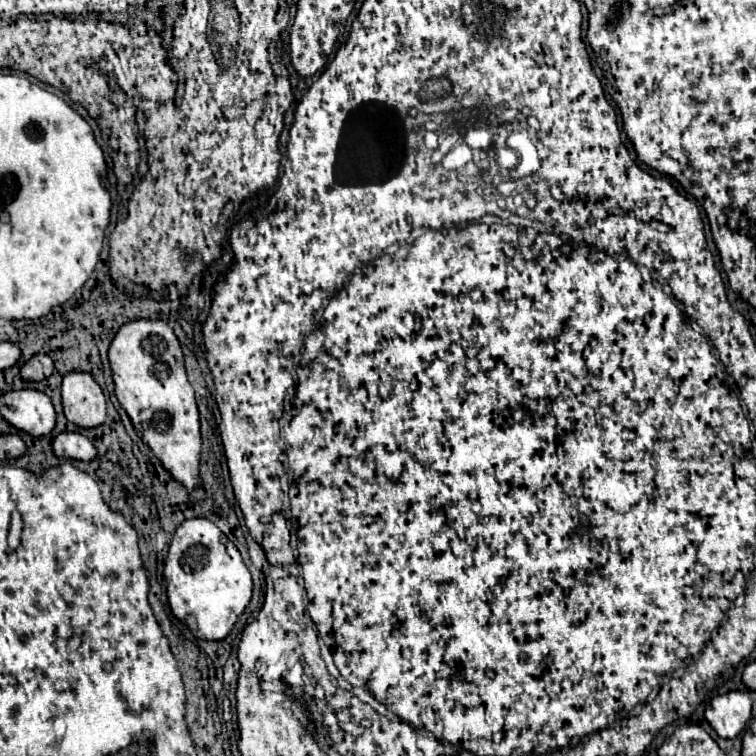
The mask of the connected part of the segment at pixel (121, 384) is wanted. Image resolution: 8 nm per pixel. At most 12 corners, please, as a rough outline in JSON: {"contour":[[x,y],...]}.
{"contour":[[162,320],[108,348],[115,395],[160,464],[200,486],[200,416]]}

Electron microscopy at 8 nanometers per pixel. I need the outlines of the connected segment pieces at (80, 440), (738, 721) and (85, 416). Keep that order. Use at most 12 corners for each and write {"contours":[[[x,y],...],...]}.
{"contours":[[[62,432],[52,442],[60,460],[94,460],[94,444],[80,432]],[[728,692],[706,704],[720,738],[736,738],[750,720],[748,692]],[[86,372],[62,380],[66,420],[100,426],[106,398]]]}

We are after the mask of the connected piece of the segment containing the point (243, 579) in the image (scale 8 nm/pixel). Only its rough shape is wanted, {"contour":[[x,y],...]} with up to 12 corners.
{"contour":[[184,520],[164,578],[172,614],[224,640],[252,596],[238,548]]}

